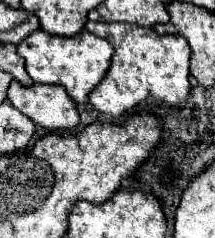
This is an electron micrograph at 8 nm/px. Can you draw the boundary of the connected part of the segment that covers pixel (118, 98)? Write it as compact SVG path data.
M88 21L84 29L98 37L108 39L114 47L112 65L108 73L88 97L98 111L118 117L124 111L138 105L140 101L148 101L148 99L156 99L164 105L174 105L174 107L182 107L186 103L188 91L190 91L190 81L188 81L190 49L184 37L158 35L152 27L100 25L92 21Z

